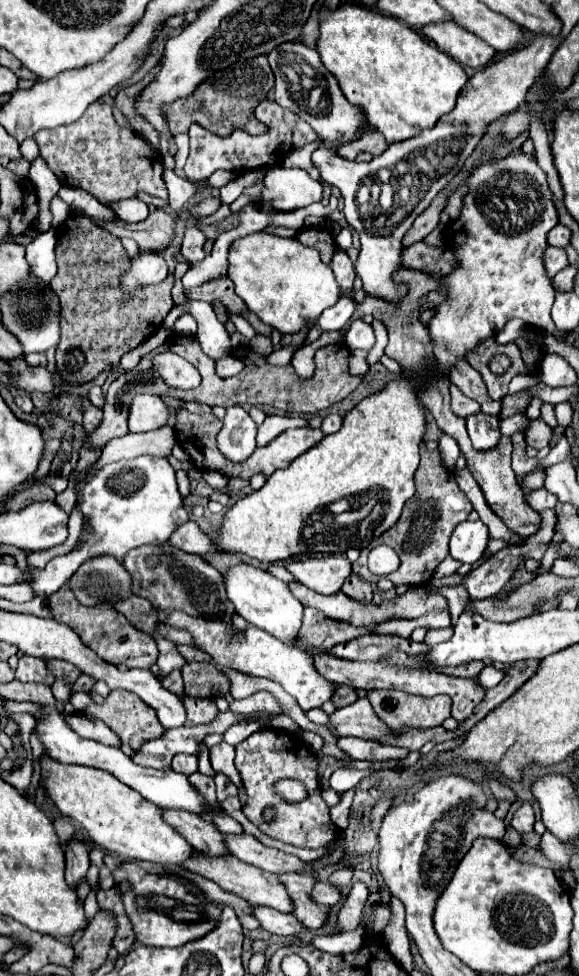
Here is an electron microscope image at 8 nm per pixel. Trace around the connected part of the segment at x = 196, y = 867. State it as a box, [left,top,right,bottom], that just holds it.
[184,854,294,912]

